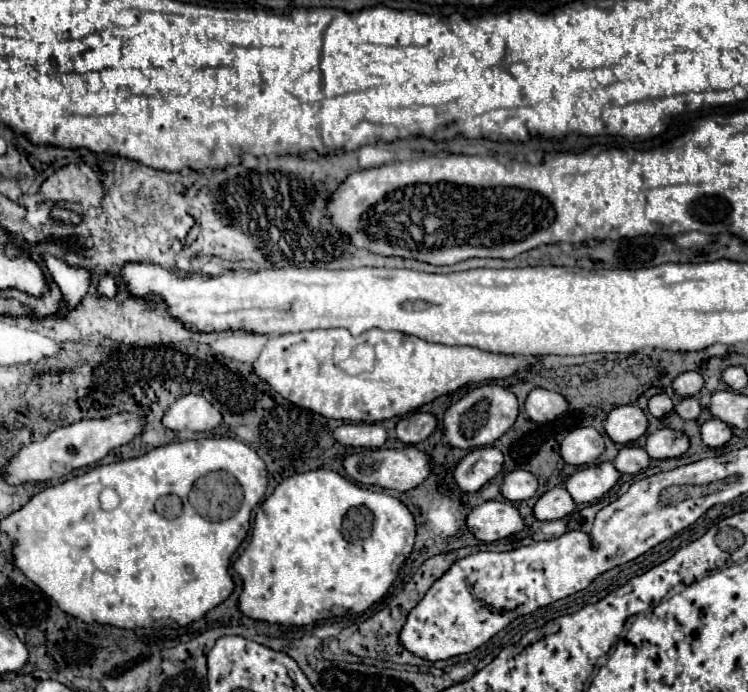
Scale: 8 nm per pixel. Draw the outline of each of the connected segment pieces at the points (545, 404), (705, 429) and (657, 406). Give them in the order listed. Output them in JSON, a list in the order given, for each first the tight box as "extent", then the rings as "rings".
[{"extent":[525,388,567,424],"rings":[[[543,388],[531,390],[525,400],[525,412],[527,412],[529,420],[539,422],[539,424],[555,420],[565,410],[567,410],[567,400],[559,394],[543,390]]]},{"extent":[701,418,731,448],"rings":[[[711,418],[701,426],[701,440],[707,446],[713,446],[713,448],[723,446],[729,438],[731,438],[731,428],[727,424],[723,424],[721,420]]]},{"extent":[647,394,673,418],"rings":[[[657,394],[657,396],[653,396],[653,398],[649,400],[647,408],[649,408],[649,414],[651,414],[651,416],[661,418],[661,416],[665,416],[667,412],[673,410],[673,402],[671,402],[671,398],[665,396],[665,394]]]}]

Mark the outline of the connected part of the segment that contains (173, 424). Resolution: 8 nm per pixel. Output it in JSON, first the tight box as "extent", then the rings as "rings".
{"extent":[161,394,221,432],"rings":[[[187,394],[169,406],[161,422],[165,428],[173,432],[179,432],[179,430],[205,432],[219,426],[221,416],[219,416],[219,410],[211,402],[203,400],[203,396]]]}

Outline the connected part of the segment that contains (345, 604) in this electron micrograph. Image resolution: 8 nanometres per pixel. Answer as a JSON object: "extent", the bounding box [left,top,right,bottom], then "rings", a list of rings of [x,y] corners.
{"extent":[233,470,415,626],"rings":[[[311,470],[311,472],[303,472],[303,474],[295,474],[287,480],[283,480],[273,494],[259,504],[257,512],[255,512],[255,522],[253,522],[253,534],[251,534],[251,542],[247,546],[247,550],[233,562],[233,570],[241,576],[243,580],[243,590],[239,594],[239,610],[253,618],[253,620],[261,620],[261,622],[271,622],[271,624],[285,624],[285,626],[307,626],[313,622],[319,622],[319,618],[329,618],[329,616],[345,616],[347,612],[359,614],[363,610],[367,610],[371,604],[375,604],[379,598],[383,598],[383,594],[389,590],[389,586],[393,584],[403,560],[411,554],[413,550],[413,542],[415,542],[415,520],[411,516],[411,512],[407,510],[407,506],[393,498],[387,496],[383,492],[375,492],[369,488],[359,488],[355,484],[351,484],[349,480],[345,480],[343,476],[339,476],[333,470]]]}

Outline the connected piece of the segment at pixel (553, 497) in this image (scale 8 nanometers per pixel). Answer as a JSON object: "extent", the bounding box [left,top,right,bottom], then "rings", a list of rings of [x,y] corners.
{"extent":[533,486,573,520],"rings":[[[563,486],[547,490],[533,506],[533,516],[537,520],[557,520],[573,512],[573,500]]]}

